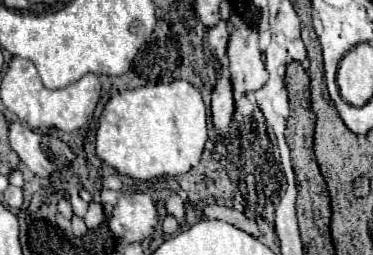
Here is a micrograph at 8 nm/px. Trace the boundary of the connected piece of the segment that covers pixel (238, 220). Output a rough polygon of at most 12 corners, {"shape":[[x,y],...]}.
{"shape":[[207,206],[205,218],[225,220],[251,236],[259,236],[255,220],[245,214],[219,206]]}

